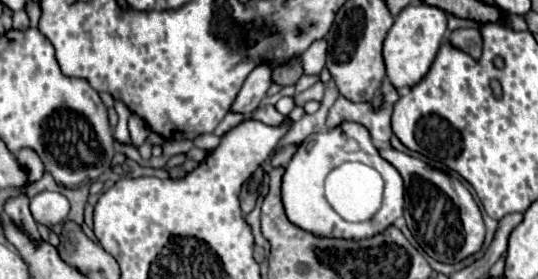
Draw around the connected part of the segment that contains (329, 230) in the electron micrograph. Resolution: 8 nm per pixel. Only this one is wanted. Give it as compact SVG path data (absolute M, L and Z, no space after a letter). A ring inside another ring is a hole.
M345 121L341 125L337 125L335 129L329 131L329 135L323 137L323 133L315 133L309 141L305 139L297 153L293 155L293 159L289 161L285 175L283 175L283 185L281 185L281 197L283 197L283 207L287 213L287 219L297 225L299 229L317 235L317 237L335 237L335 239L367 239L373 237L377 233L383 233L397 217L403 215L403 179L399 175L399 171L385 161L377 147L371 141L369 131L359 125L359 123L351 123ZM345 161L361 161L365 165L375 167L383 179L385 179L385 193L383 193L383 207L375 213L375 217L371 221L365 223L349 223L345 221L325 199L325 191L323 191L323 181L327 177L327 173L331 169L335 169L337 165L345 163Z

